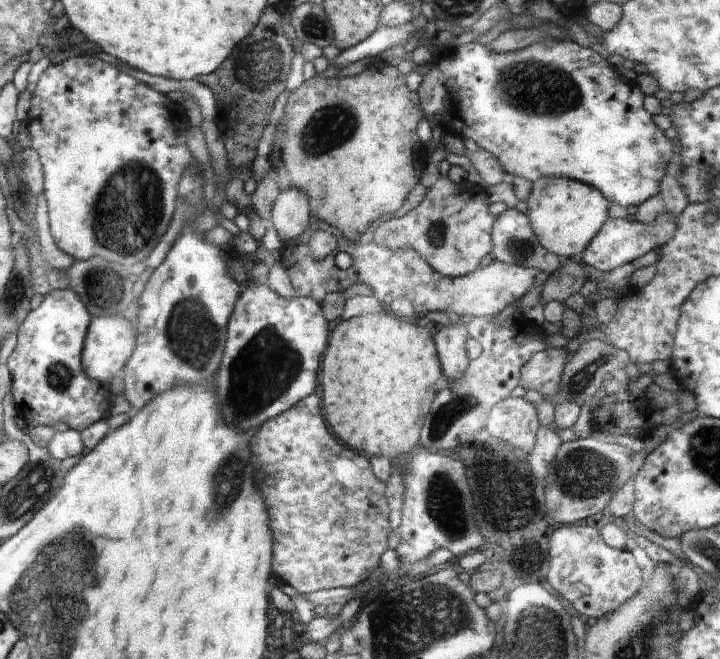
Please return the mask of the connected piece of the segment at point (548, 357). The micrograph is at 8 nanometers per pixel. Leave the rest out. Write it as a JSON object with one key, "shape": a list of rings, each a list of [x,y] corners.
{"shape":[[[548,347],[538,352],[522,366],[519,385],[525,390],[536,390],[543,396],[555,397],[568,357],[567,348]]]}

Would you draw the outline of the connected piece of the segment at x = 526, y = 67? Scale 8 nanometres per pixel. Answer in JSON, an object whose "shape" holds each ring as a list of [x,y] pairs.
{"shape":[[[550,38],[523,49],[508,52],[494,52],[490,50],[490,46],[474,42],[449,50],[446,56],[430,63],[428,73],[423,76],[418,93],[420,108],[429,122],[440,122],[439,118],[443,116],[444,111],[453,110],[453,119],[456,121],[454,131],[463,133],[465,138],[474,140],[478,146],[492,154],[500,162],[502,170],[508,174],[514,174],[531,183],[545,176],[571,178],[597,188],[610,204],[616,202],[620,206],[638,206],[660,192],[660,182],[666,174],[666,166],[672,154],[677,152],[677,145],[653,123],[652,115],[644,108],[645,94],[640,91],[638,85],[634,82],[620,81],[619,77],[615,68],[591,47],[580,46],[571,40]]]}

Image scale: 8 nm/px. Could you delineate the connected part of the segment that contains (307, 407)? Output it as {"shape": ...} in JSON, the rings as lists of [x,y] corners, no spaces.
{"shape":[[[311,394],[310,396],[307,396],[306,398],[303,398],[300,402],[297,402],[290,410],[287,410],[286,412],[282,412],[278,414],[278,416],[275,416],[274,418],[271,418],[270,420],[267,420],[262,424],[262,426],[259,426],[259,428],[256,431],[256,434],[253,439],[253,443],[250,444],[250,448],[252,451],[252,458],[250,462],[254,464],[255,466],[258,466],[258,470],[262,470],[264,473],[264,480],[262,481],[262,486],[259,485],[260,488],[262,488],[262,494],[264,495],[264,504],[268,506],[268,514],[270,516],[274,516],[272,518],[272,522],[270,522],[270,528],[272,528],[272,534],[274,534],[274,554],[272,554],[272,572],[276,574],[276,576],[280,576],[286,584],[290,584],[294,590],[298,590],[298,592],[312,592],[314,593],[314,590],[319,591],[322,589],[333,589],[333,588],[338,588],[340,586],[344,587],[354,587],[358,584],[361,584],[366,580],[366,578],[370,578],[370,574],[376,570],[376,568],[380,568],[380,556],[386,552],[386,549],[390,548],[388,545],[388,536],[390,536],[390,532],[392,532],[392,528],[390,528],[390,508],[388,508],[388,502],[386,502],[386,486],[384,482],[380,482],[376,476],[374,476],[374,472],[372,472],[371,468],[371,461],[366,458],[366,456],[362,456],[362,454],[356,454],[354,452],[354,449],[348,447],[347,445],[344,445],[342,442],[338,440],[336,436],[331,432],[329,429],[329,425],[327,424],[325,418],[322,416],[322,411],[321,411],[321,398],[318,398],[316,394]]]}

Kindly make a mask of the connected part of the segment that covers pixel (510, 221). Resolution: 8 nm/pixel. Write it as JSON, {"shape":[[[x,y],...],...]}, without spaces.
{"shape":[[[508,208],[495,217],[491,230],[492,250],[491,258],[502,264],[534,267],[542,272],[554,273],[562,265],[562,259],[548,252],[536,238],[528,215],[516,208]]]}

